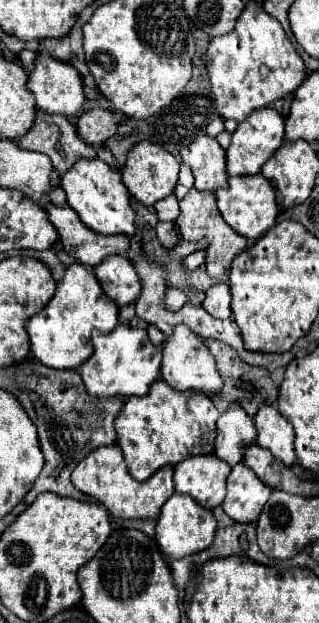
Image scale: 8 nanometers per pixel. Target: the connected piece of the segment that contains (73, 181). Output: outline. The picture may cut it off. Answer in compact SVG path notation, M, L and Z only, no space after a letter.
M79 158L71 170L61 176L61 188L67 192L69 206L79 214L81 222L99 234L135 234L133 210L129 206L129 192L121 182L119 170L111 168L103 160Z

